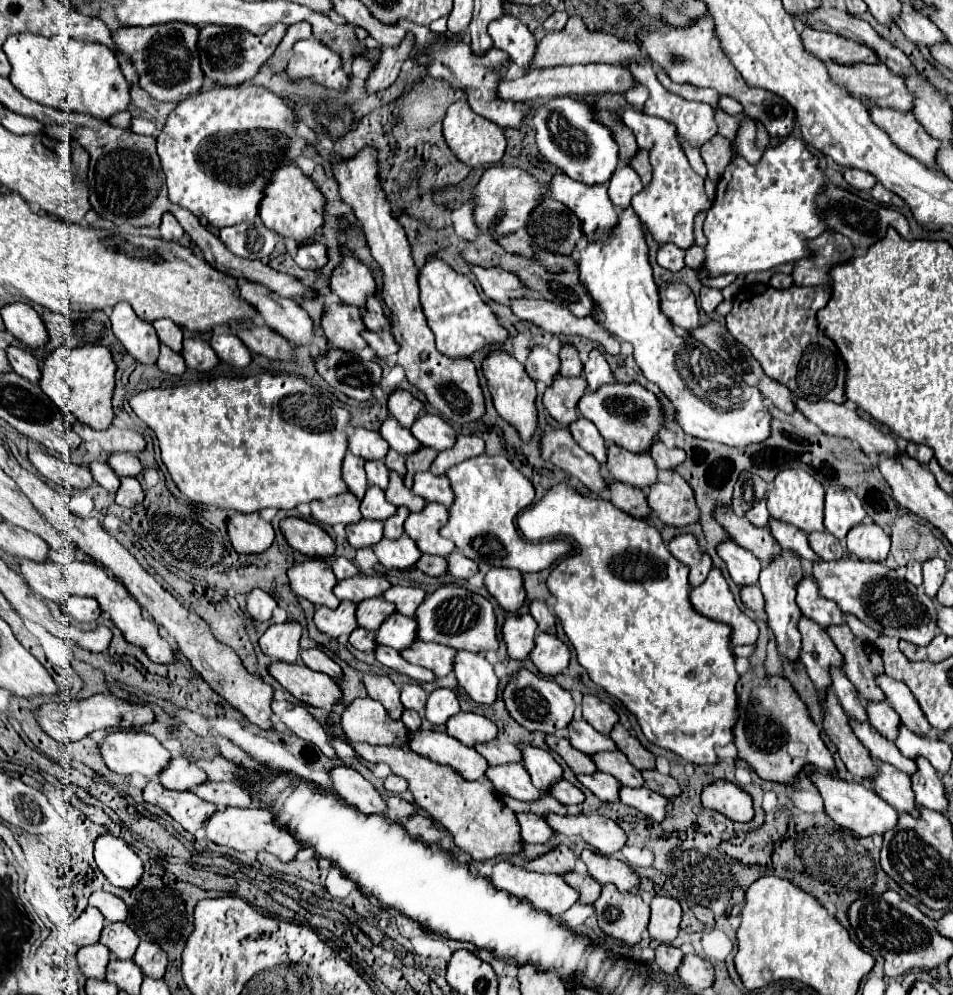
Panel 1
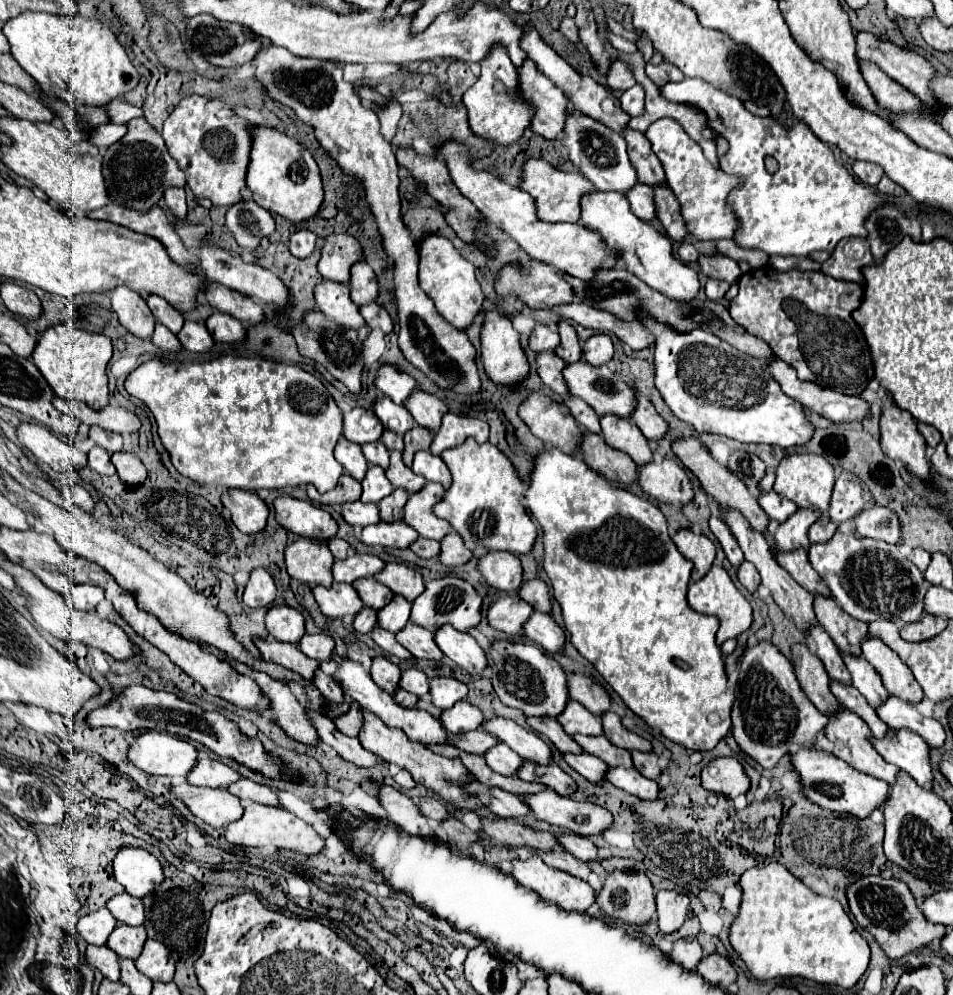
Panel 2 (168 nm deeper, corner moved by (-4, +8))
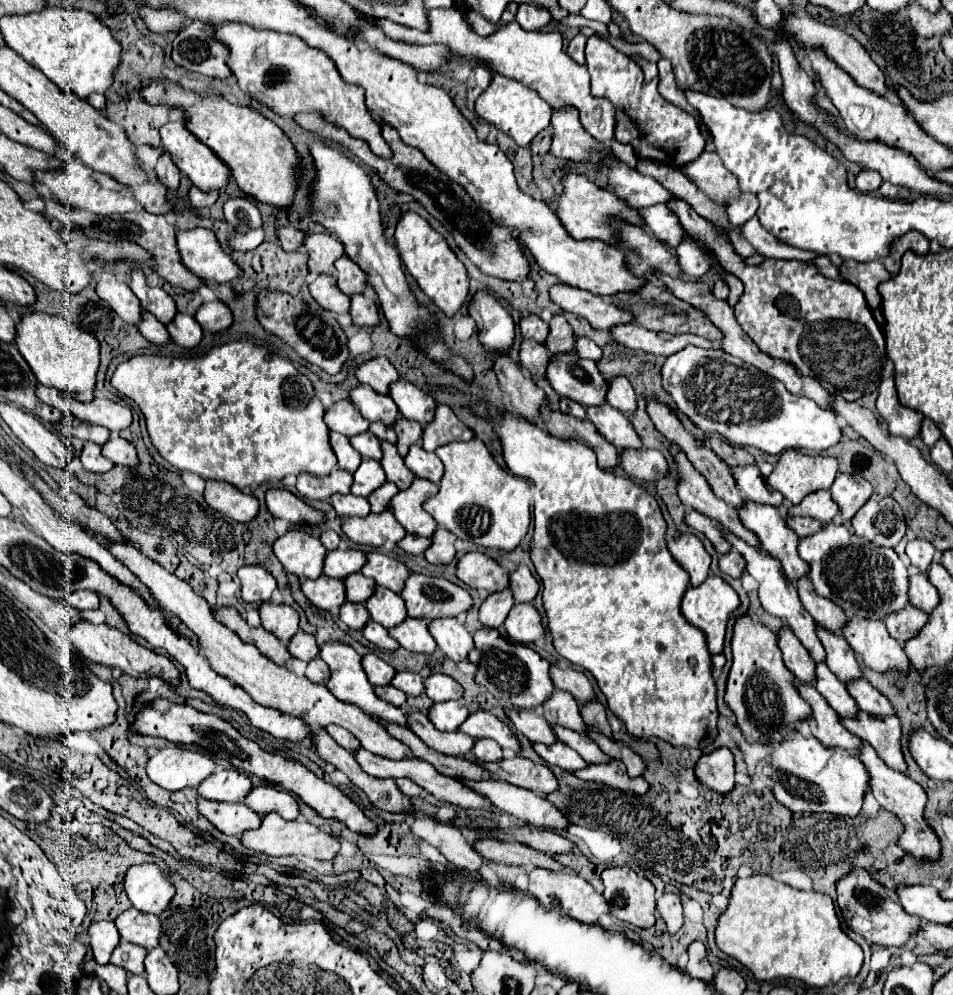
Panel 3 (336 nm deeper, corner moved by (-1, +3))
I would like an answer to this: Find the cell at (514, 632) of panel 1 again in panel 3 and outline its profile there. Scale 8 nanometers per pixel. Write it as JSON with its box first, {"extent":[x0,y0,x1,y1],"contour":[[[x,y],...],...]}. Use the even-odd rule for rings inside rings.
{"extent":[480,588,514,628],"contour":[[[508,588],[504,592],[496,592],[496,594],[490,594],[484,604],[480,606],[480,622],[482,626],[488,626],[488,628],[500,628],[510,612],[510,608],[514,606],[514,600],[512,600],[512,592],[508,592]]]}

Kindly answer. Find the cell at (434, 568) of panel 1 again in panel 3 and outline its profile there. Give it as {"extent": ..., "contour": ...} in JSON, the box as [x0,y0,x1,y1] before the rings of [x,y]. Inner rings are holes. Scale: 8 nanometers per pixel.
{"extent":[398,534,432,554],"contour":[[[406,534],[406,538],[398,542],[398,546],[408,554],[424,554],[430,548],[430,544],[432,544],[430,538],[420,538],[412,534]]]}

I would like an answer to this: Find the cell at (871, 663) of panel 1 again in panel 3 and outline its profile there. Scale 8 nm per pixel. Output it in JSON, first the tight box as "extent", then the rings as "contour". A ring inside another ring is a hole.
{"extent":[796,578,848,634],"contour":[[[808,578],[798,580],[796,588],[798,588],[798,596],[802,600],[802,606],[810,612],[810,616],[822,628],[826,628],[828,632],[836,634],[836,632],[840,632],[846,626],[848,616],[844,614],[844,610],[836,608],[836,604],[832,604],[830,600],[824,600],[822,596],[818,596],[816,590],[812,588],[812,582]]]}

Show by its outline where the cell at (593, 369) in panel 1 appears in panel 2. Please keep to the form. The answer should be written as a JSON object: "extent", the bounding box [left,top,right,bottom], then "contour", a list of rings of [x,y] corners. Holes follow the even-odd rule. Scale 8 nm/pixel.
{"extent":[583,333,613,367],"contour":[[[599,333],[599,335],[589,337],[589,339],[583,343],[583,357],[585,357],[591,365],[595,365],[595,367],[607,363],[607,361],[613,357],[611,337],[605,335],[605,333]]]}

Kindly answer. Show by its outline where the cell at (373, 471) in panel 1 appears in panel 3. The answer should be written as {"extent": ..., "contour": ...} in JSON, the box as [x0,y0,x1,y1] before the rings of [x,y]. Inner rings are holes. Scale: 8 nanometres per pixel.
{"extent":[352,432,382,460],"contour":[[[366,432],[364,436],[354,436],[352,446],[360,452],[362,458],[370,458],[370,460],[382,460],[382,450],[380,450],[380,440],[376,440],[376,436],[372,436],[372,432]]]}

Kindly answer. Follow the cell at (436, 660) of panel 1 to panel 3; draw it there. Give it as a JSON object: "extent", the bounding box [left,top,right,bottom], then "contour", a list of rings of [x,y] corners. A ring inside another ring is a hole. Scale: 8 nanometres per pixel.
{"extent":[390,620,436,654],"contour":[[[404,620],[400,626],[390,630],[390,636],[400,642],[402,648],[410,652],[422,652],[422,654],[432,654],[436,650],[436,642],[428,632],[428,622],[426,620]]]}

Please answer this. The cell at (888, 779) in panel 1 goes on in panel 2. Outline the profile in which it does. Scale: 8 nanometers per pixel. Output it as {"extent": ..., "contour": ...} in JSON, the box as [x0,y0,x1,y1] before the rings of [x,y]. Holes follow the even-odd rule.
{"extent":[825,707,899,785],"contour":[[[841,707],[839,715],[829,717],[825,735],[835,745],[833,753],[839,759],[847,761],[851,767],[855,767],[867,775],[887,781],[889,785],[895,783],[899,769],[895,765],[889,765],[873,749],[873,745],[869,741],[871,731],[869,731],[867,723],[863,723],[863,719],[859,719],[859,715]]]}

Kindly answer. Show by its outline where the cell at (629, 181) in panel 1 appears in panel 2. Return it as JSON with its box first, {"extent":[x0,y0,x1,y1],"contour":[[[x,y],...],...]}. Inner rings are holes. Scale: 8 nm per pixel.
{"extent":[627,183,655,221],"contour":[[[637,183],[629,193],[627,199],[631,203],[631,211],[643,219],[643,221],[653,221],[655,219],[655,193],[651,187]]]}

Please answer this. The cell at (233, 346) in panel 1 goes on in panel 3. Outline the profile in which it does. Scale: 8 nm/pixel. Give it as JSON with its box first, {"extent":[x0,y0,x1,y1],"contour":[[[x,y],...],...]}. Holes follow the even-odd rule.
{"extent":[196,300,232,332],"contour":[[[216,300],[202,304],[196,312],[196,320],[204,332],[222,332],[232,326],[232,312],[224,302]]]}

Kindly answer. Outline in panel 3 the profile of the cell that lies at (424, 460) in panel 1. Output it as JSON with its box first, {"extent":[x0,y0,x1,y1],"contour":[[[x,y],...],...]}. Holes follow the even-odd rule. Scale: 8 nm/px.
{"extent":[392,418,422,458],"contour":[[[400,418],[400,420],[396,420],[396,424],[392,428],[394,428],[396,436],[398,436],[398,454],[402,458],[408,454],[412,444],[422,442],[422,424],[416,424],[412,420]]]}

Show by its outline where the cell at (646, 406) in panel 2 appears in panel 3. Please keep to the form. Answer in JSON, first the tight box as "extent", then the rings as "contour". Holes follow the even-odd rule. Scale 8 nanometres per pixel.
{"extent":[608,376,638,418],"contour":[[[618,376],[614,382],[610,382],[608,404],[614,406],[616,410],[620,410],[622,414],[626,414],[628,418],[638,410],[636,392],[634,392],[632,384],[624,376]]]}

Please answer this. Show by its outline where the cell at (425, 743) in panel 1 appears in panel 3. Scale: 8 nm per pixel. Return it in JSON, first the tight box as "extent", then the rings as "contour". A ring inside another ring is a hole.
{"extent":[320,642,408,726],"contour":[[[340,642],[324,644],[324,646],[320,648],[320,658],[322,658],[322,660],[328,664],[328,668],[330,668],[330,674],[332,674],[332,676],[330,676],[326,688],[328,688],[336,698],[340,698],[340,700],[344,700],[344,702],[356,704],[356,706],[362,708],[366,714],[370,714],[370,716],[374,716],[374,718],[378,718],[378,720],[392,722],[392,724],[398,724],[398,726],[408,726],[408,714],[406,714],[402,708],[392,706],[392,704],[384,702],[384,700],[380,700],[380,698],[376,696],[372,684],[366,680],[366,672],[364,672],[364,668],[362,668],[362,656],[356,654],[354,648],[346,646],[346,644],[340,644]]]}

